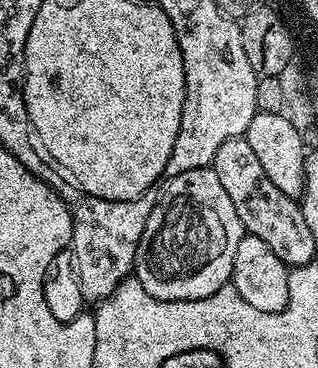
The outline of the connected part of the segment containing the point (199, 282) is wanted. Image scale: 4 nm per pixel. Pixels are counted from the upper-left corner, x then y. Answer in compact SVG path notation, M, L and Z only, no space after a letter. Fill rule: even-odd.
M213 167L189 169L169 178L165 185L162 198L154 201L154 209L148 215L144 235L138 240L133 276L148 295L161 301L195 301L211 297L220 291L220 287L227 285L234 274L233 260L244 236L240 215L236 215L236 203L232 203L228 191L224 191Z

